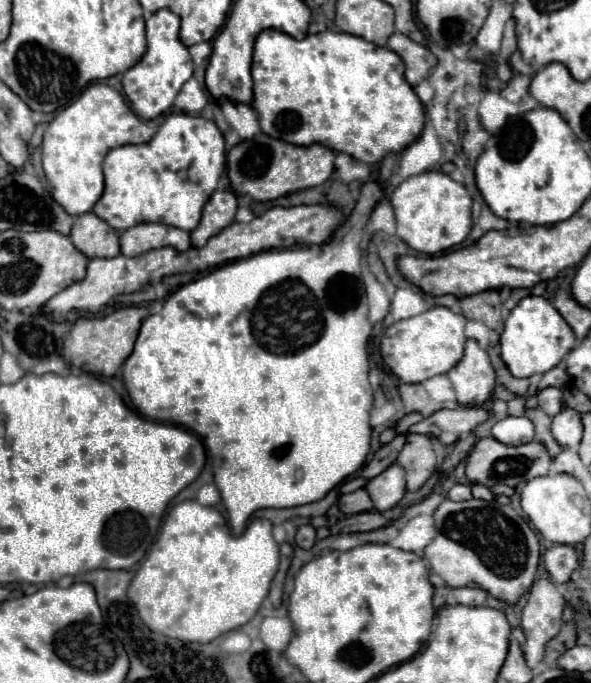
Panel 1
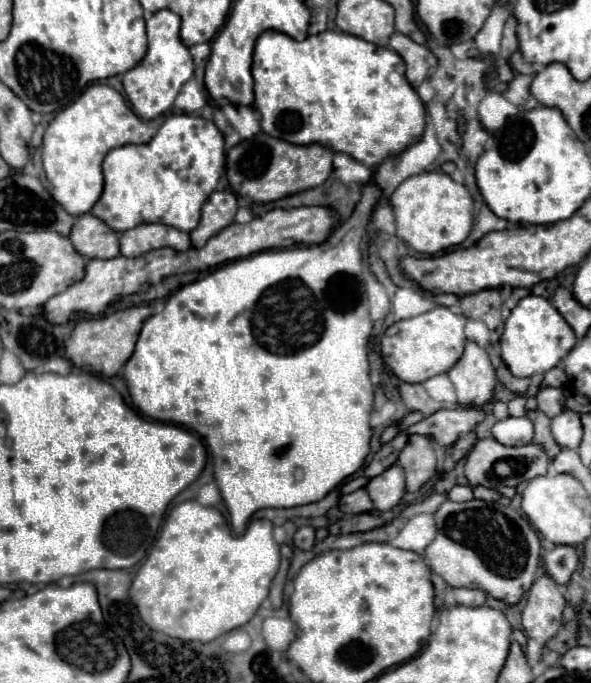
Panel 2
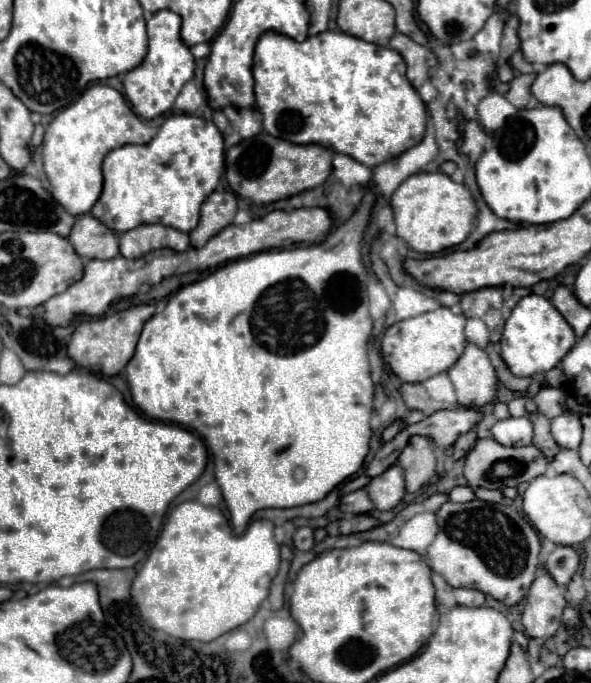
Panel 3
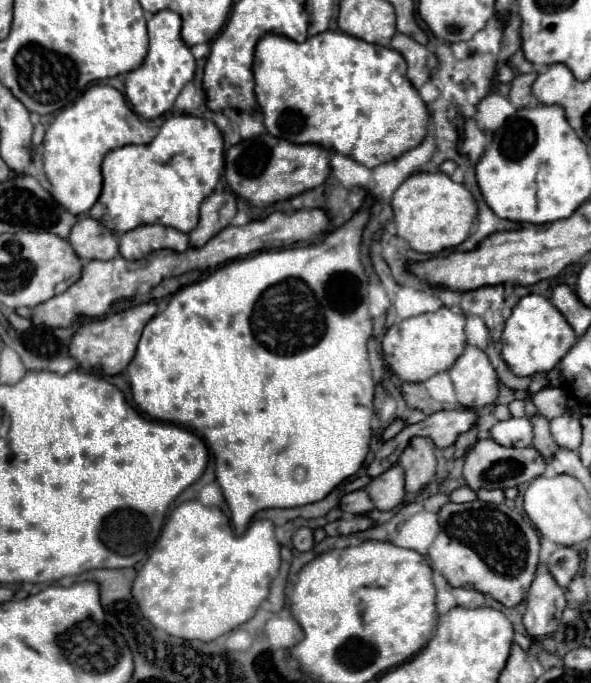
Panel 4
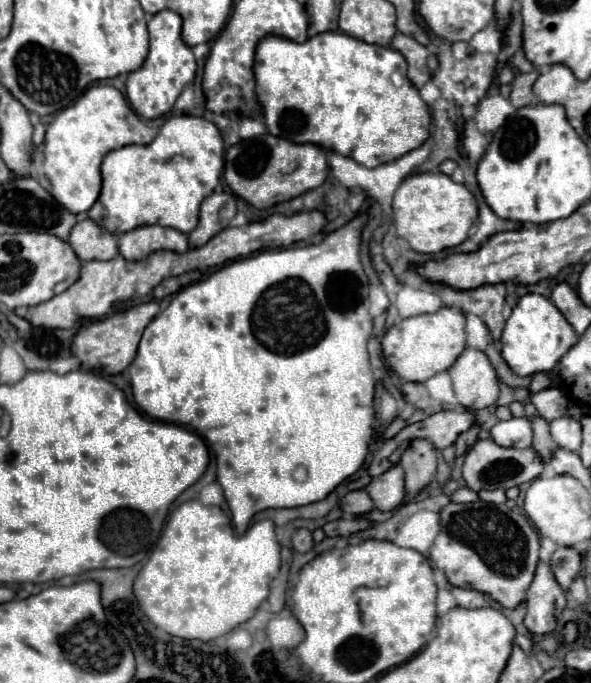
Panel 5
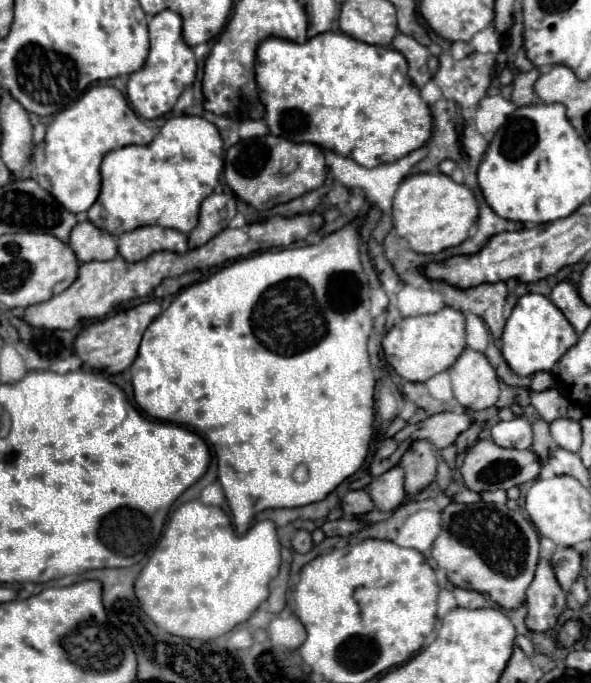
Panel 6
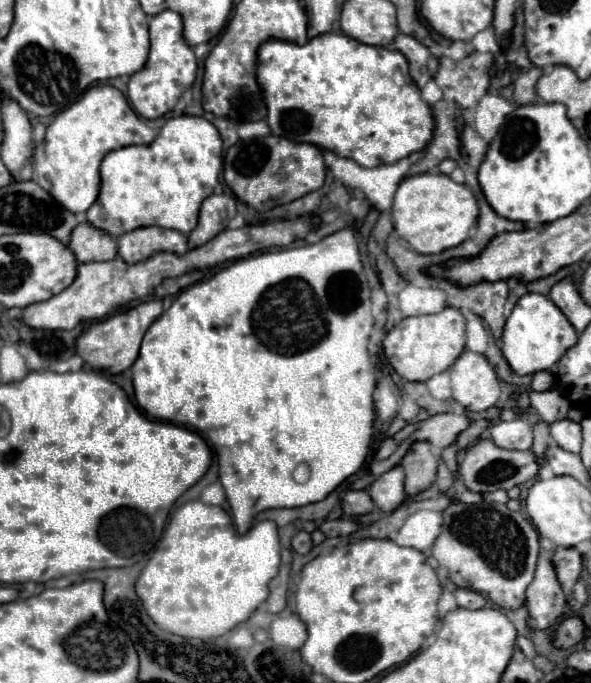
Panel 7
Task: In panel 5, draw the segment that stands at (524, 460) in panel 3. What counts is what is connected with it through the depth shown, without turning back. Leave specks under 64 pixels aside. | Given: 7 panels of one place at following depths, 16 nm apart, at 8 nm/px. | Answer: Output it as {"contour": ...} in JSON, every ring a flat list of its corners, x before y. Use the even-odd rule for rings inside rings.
{"contour":[[478,440,464,458,464,468,462,468,462,476,466,480,466,486,472,488,474,492,478,490,496,490,496,488,512,488,512,486,520,486,524,482,530,482,534,478,538,478,544,472,544,460,540,458,540,454,534,448,504,448,498,446,494,440]]}

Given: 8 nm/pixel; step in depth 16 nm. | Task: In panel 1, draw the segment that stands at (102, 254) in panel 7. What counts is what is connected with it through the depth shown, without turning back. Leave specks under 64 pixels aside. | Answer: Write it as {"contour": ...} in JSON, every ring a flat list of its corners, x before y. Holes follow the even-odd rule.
{"contour":[[86,212,76,218,70,240,88,258,112,258,120,254,118,232,94,212]]}

